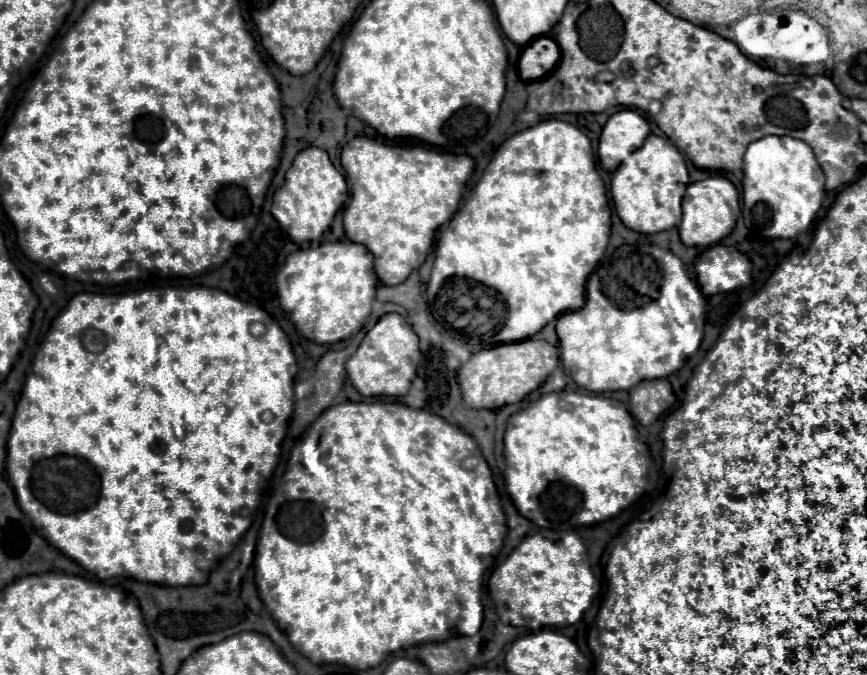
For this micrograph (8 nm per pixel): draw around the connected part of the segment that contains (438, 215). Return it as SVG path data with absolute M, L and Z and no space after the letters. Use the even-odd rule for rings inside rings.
M358 136L342 148L342 168L346 170L350 192L350 204L344 210L344 232L348 240L364 244L374 254L374 270L378 280L384 286L396 286L424 264L434 244L436 230L448 222L448 208L450 218L454 216L462 200L463 188L474 170L474 160L464 154L444 154L426 146L388 146L366 136Z

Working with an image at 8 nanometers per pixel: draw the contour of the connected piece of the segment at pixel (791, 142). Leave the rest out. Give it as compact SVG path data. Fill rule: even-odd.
M764 136L752 142L744 154L742 198L758 234L788 240L808 232L820 210L824 198L824 172L806 142L792 136Z

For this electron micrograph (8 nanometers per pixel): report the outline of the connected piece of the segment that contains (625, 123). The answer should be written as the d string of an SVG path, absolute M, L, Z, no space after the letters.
M626 108L612 114L600 134L598 146L600 166L608 172L614 172L630 152L644 144L648 134L650 134L648 120L638 110Z

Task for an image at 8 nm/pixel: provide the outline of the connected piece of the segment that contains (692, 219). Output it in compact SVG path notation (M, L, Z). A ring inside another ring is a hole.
M712 176L700 182L692 182L686 188L686 194L682 198L682 224L680 224L680 238L686 246L698 246L706 248L710 244L720 242L726 238L736 224L740 213L739 193L734 184L722 176Z

